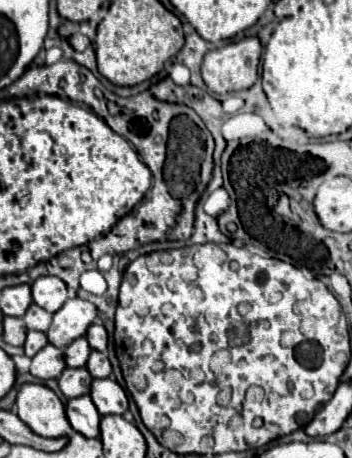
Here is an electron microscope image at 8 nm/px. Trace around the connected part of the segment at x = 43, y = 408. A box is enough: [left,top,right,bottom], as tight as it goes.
[17,384,73,438]

